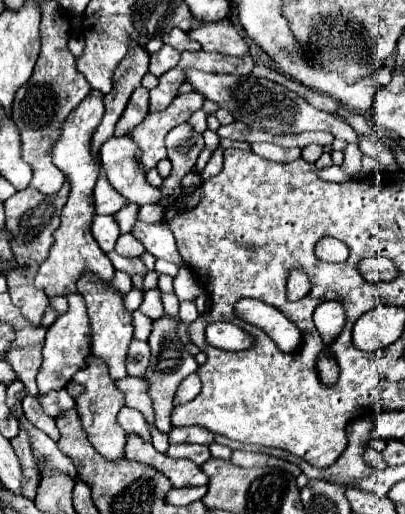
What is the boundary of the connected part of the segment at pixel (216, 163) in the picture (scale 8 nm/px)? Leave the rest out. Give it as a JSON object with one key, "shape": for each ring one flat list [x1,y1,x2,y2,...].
{"shape":[[217,148,217,150,213,152,213,156,209,158,209,162,207,162,205,170,201,172,203,182,205,182,205,180,209,180,209,178,213,178,215,174,219,174,219,172,221,172,221,168,223,168,223,148]]}

